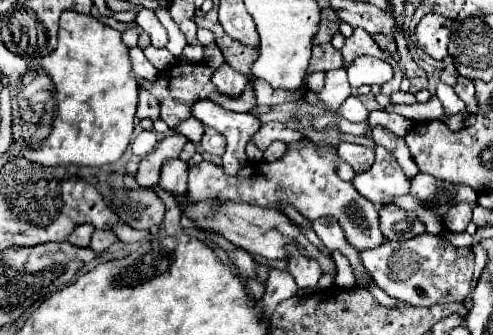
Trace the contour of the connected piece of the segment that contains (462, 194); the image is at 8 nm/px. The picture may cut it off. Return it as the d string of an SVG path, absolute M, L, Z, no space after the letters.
M417 173L411 177L411 191L415 199L423 201L427 209L431 209L437 217L443 217L449 207L457 203L477 203L477 193L471 187L455 187L453 183L439 181L427 173Z

